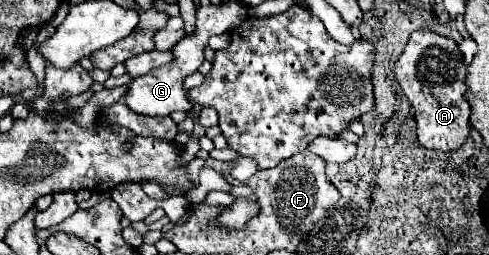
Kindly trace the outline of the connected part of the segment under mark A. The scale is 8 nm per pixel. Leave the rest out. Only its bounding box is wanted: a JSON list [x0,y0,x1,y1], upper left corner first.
[395,29,471,151]

